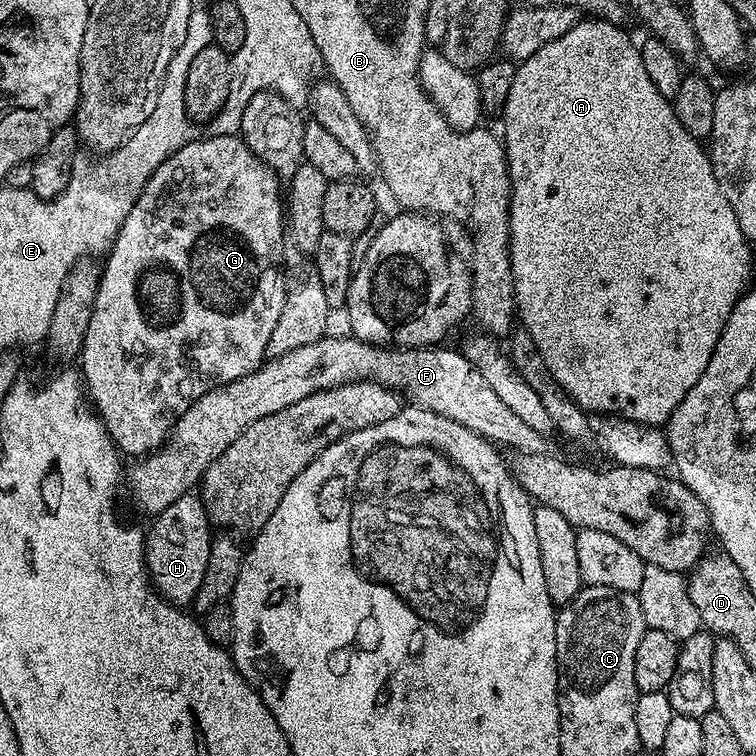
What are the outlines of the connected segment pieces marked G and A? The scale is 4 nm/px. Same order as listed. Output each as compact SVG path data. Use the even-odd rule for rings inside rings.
M239 135L205 136L205 140L191 140L186 146L182 146L182 150L168 156L166 162L162 162L162 166L158 166L158 170L154 170L154 174L146 182L130 214L126 214L120 232L110 244L112 253L109 254L108 261L102 264L98 294L90 314L90 326L84 335L84 345L80 348L78 368L82 373L87 395L103 420L104 429L111 436L113 444L125 457L143 458L149 452L156 451L167 441L176 424L176 417L184 413L198 398L202 398L202 394L257 371L266 359L266 346L270 342L274 326L278 326L278 314L282 314L286 208L282 203L281 181L272 169L267 168L245 146Z
M580 18L577 19L574 27L566 30L566 34L562 34L562 38L554 38L554 42L546 42L546 46L542 46L542 50L530 54L530 58L516 64L514 86L510 86L510 98L506 98L506 106L502 113L502 121L504 120L502 143L508 159L508 173L512 179L512 201L508 211L508 221L510 222L510 242L508 245L512 259L512 276L514 277L516 312L519 323L521 320L524 323L521 324L523 331L528 332L530 338L534 338L534 346L538 346L538 354L542 354L542 362L546 362L546 366L552 377L558 382L558 386L562 386L565 394L579 408L589 414L615 414L639 424L664 426L667 425L668 418L678 406L678 402L682 402L682 398L686 398L690 386L694 386L694 382L698 382L698 378L702 378L702 370L706 370L706 362L710 362L710 354L714 354L714 346L722 334L724 322L730 318L730 310L734 310L738 298L743 296L749 287L750 281L748 279L752 276L752 252L748 249L751 248L749 241L745 240L742 234L742 226L738 226L734 206L730 206L730 202L726 202L726 194L722 194L722 186L718 186L718 178L714 178L711 155L706 151L705 145L692 136L690 130L686 130L686 126L682 126L682 122L678 122L678 114L673 101L662 95L658 86L654 86L654 82L650 82L650 74L646 74L646 66L642 66L637 41L632 41L623 32L624 30L621 25L611 24L609 20Z

